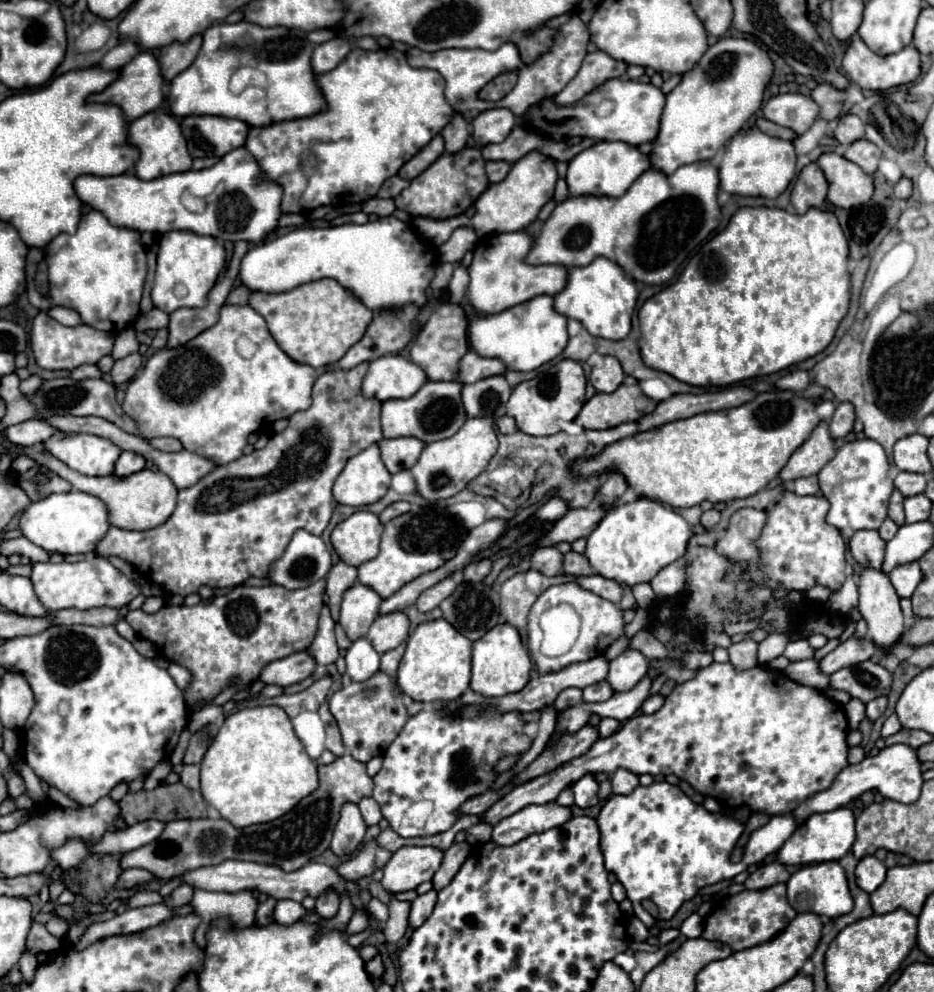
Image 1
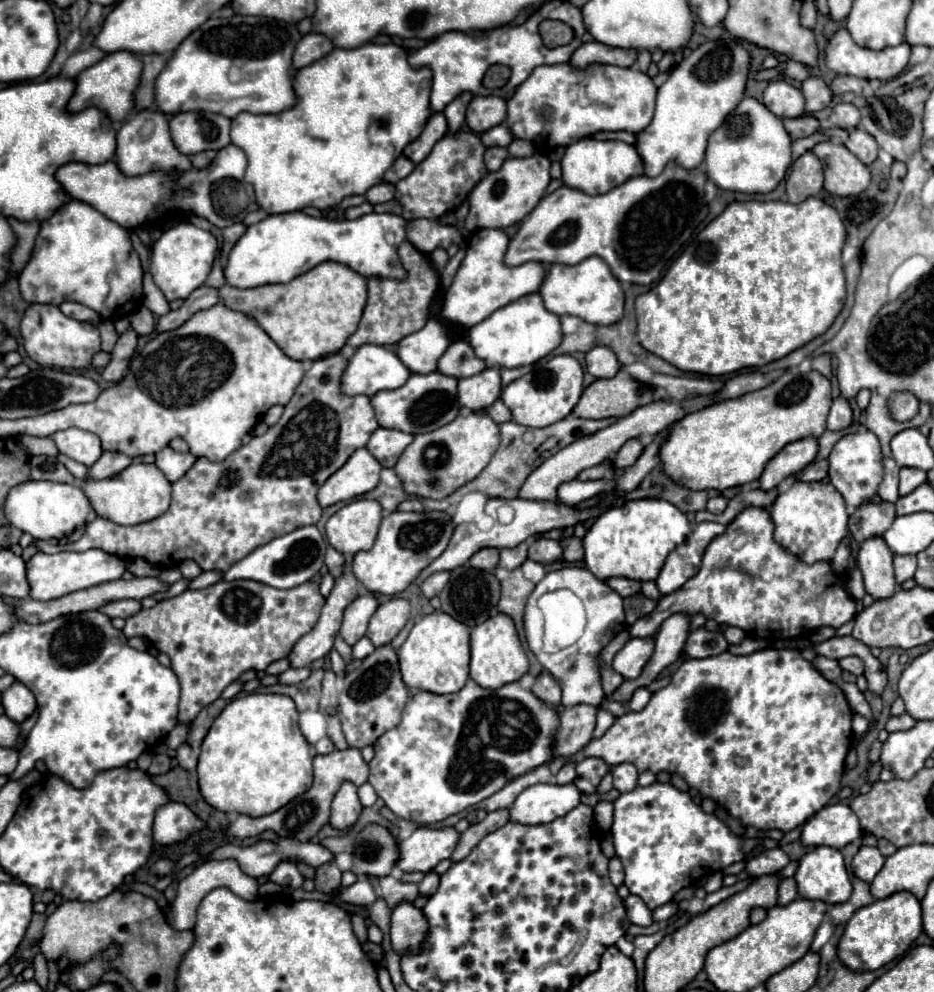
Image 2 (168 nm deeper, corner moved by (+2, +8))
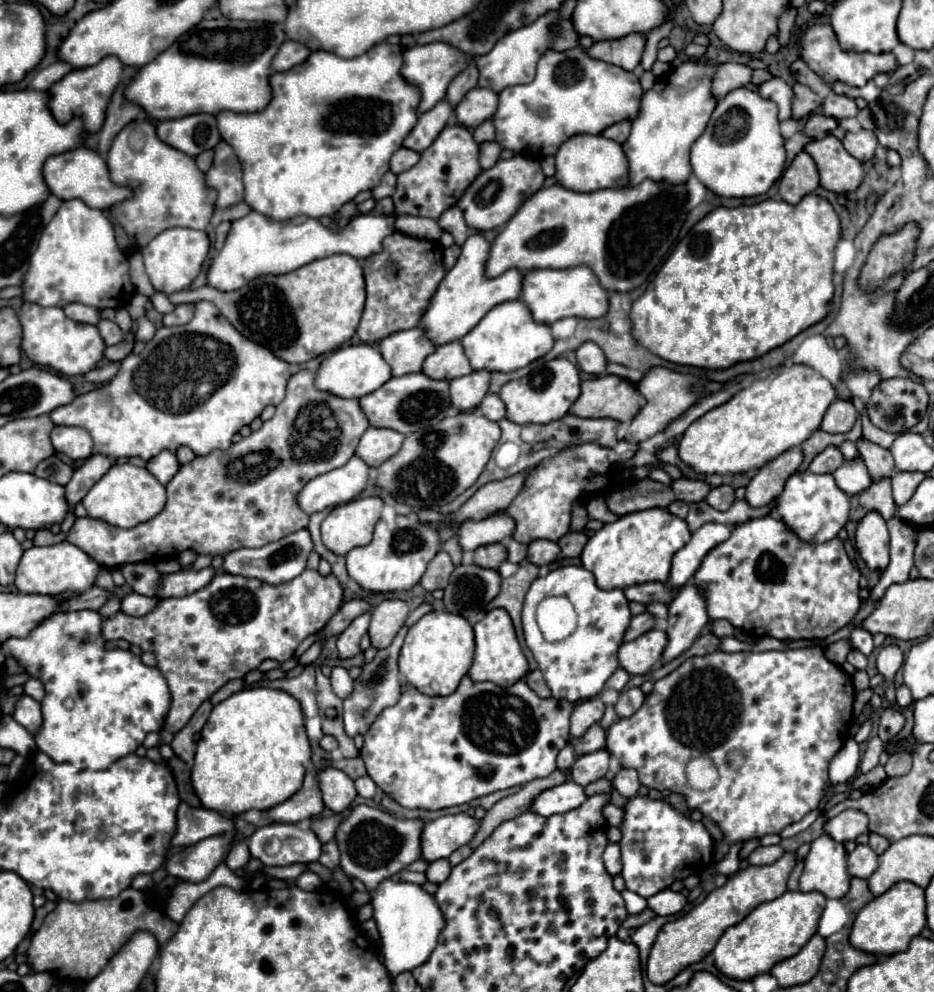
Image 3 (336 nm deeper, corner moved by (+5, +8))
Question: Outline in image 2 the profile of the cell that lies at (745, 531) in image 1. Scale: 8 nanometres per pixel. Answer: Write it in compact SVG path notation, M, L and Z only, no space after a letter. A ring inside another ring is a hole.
M748 507L726 527L724 535L716 537L706 547L700 571L692 579L688 579L682 585L682 589L678 589L670 595L664 595L650 615L638 619L630 627L630 635L632 637L650 637L660 629L662 621L674 613L690 613L690 615L702 613L720 625L740 627L742 631L758 637L758 639L766 639L766 641L808 637L812 631L826 627L826 625L838 629L854 617L856 601L848 593L846 581L848 581L846 575L836 575L836 581L834 581L834 571L832 571L830 561L818 561L814 565L808 565L808 563L800 561L796 555L792 555L790 551L786 551L784 547L780 547L774 541L774 521L772 521L770 513L766 509Z

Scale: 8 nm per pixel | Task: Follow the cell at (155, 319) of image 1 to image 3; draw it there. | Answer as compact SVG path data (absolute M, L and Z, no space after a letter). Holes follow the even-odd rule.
M329 255L285 275L263 275L235 291L219 291L209 285L169 295L173 305L209 301L233 323L233 327L271 349L287 363L307 363L323 353L345 345L361 319L365 307L365 281L357 259L351 255Z

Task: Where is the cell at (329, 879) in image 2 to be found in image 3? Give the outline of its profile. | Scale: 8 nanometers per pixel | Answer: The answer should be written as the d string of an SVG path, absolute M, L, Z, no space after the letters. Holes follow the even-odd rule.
M335 841L323 845L323 853L321 853L321 857L319 857L319 863L325 865L327 869L331 869L331 871L335 871L335 869L339 867L339 863L341 863L341 853L339 853Z

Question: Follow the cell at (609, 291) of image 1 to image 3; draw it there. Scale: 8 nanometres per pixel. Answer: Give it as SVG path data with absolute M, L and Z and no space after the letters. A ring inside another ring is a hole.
M587 265L571 269L533 269L525 273L521 301L527 303L535 321L547 325L565 317L599 319L609 311L609 295L605 289L601 289L601 283Z

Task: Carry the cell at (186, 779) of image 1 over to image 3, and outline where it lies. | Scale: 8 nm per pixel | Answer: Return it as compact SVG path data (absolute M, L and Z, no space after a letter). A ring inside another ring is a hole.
M185 727L185 729L181 729L181 731L175 735L175 739L173 739L173 743L171 743L175 755L181 757L185 763L191 763L193 757L195 757L195 741L193 741L193 735L195 735L195 733Z

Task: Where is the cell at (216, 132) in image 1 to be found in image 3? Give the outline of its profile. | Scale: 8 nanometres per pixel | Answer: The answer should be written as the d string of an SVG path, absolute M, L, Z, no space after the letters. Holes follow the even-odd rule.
M189 115L173 121L161 121L157 123L157 135L163 143L191 157L213 149L221 141L215 115Z

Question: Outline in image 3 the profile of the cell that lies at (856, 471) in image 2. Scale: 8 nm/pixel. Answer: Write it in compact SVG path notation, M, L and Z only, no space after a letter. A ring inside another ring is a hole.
M843 441L843 443L839 445L839 449L841 449L845 461L851 461L851 459L857 459L857 457L859 457L857 443L853 443L853 441Z

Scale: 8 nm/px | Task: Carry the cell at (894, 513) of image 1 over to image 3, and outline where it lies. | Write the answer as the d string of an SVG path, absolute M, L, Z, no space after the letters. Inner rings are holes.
M859 439L857 449L859 449L873 481L879 481L879 479L893 475L895 465L893 465L893 455L889 449L883 449L883 447L867 441L867 439Z

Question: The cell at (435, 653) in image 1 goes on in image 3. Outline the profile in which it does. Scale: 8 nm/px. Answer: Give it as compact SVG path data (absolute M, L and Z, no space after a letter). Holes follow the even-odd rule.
M431 611L407 631L399 655L399 671L409 685L425 695L451 695L469 671L473 649L473 627L467 619L447 611Z

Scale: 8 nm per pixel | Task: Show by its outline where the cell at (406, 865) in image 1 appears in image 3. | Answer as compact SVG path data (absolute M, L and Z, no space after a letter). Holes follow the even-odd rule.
M467 813L445 815L435 821L425 823L421 831L421 859L437 861L447 859L461 845L467 845L475 835L479 821Z

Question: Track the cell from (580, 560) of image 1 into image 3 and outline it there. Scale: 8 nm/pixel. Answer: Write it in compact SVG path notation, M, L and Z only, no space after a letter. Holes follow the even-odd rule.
M567 533L565 537L561 537L561 541L557 541L557 545L561 547L563 557L579 557L585 543L587 543L585 533Z

